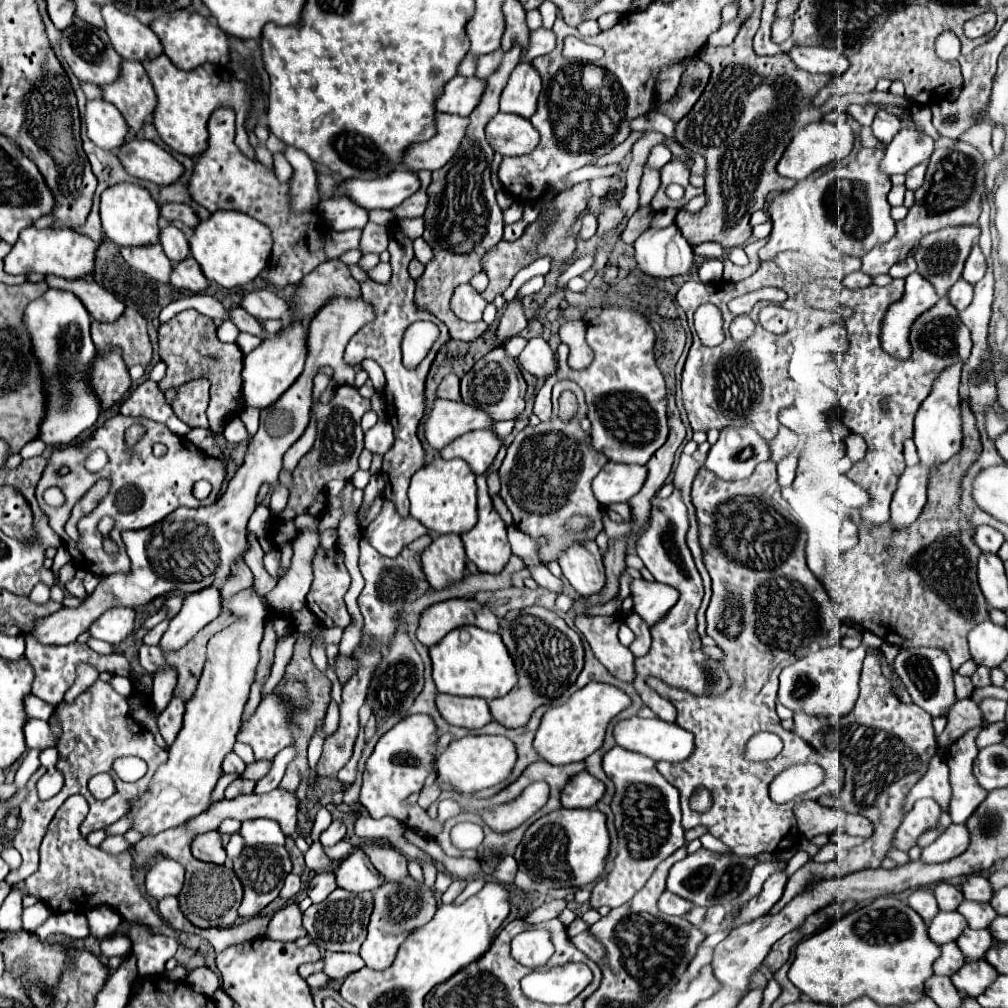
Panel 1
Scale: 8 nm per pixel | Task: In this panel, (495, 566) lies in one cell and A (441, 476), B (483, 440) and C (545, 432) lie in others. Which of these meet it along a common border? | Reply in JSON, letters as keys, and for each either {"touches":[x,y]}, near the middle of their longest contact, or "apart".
{"A":{"touches":[476,507]},"B":{"touches":[492,461]},"C":{"touches":[502,458]}}

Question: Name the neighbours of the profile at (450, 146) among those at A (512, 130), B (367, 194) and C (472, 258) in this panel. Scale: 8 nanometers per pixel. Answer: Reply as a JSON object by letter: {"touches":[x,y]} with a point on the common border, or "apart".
{"A":"apart","B":{"touches":[409,170]},"C":{"touches":[458,147]}}

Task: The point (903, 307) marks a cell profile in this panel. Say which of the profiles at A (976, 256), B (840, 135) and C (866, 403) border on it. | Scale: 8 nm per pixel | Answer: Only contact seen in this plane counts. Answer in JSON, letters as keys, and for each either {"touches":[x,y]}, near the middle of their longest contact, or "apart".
{"A":"apart","B":"apart","C":{"touches":[909,331]}}

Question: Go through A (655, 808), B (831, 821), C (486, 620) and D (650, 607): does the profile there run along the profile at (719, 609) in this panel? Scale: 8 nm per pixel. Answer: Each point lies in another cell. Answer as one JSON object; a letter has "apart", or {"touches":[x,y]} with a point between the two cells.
{"A":{"touches":[677,790]},"B":{"touches":[808,799]},"C":"apart","D":"apart"}

